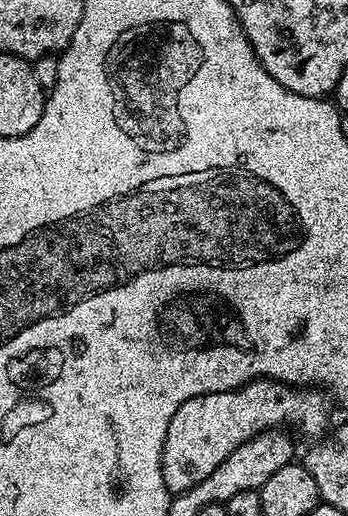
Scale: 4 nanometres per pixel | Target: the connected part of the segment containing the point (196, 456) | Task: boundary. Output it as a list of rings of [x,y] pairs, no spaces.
[[[257,378],[255,382],[247,382],[237,390],[199,394],[186,400],[182,408],[174,412],[170,428],[166,428],[166,444],[162,448],[162,476],[166,480],[166,488],[173,495],[194,488],[194,484],[206,480],[206,476],[210,476],[210,472],[214,472],[214,468],[218,468],[218,464],[222,464],[222,460],[234,452],[234,448],[246,444],[246,440],[264,430],[293,426],[294,429],[301,430],[308,440],[319,439],[329,429],[327,397],[329,395],[320,388],[301,388],[289,386],[286,382],[274,382],[270,378]]]

